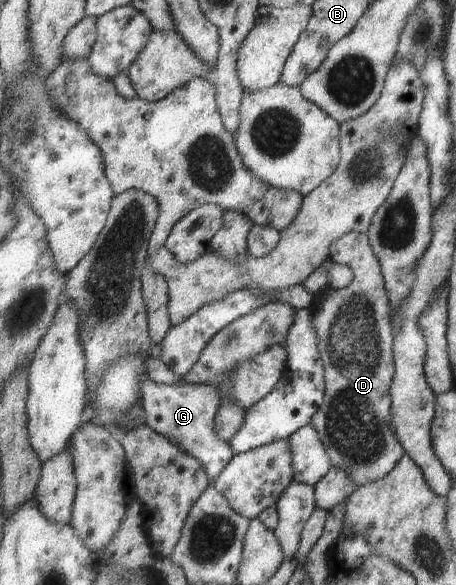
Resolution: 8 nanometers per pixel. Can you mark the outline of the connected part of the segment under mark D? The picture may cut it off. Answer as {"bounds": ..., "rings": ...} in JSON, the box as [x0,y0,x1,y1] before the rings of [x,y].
{"bounds":[309,232,407,489],"rings":[[[350,232],[338,242],[330,246],[331,260],[348,266],[353,279],[344,288],[331,288],[322,294],[324,300],[314,302],[309,308],[314,314],[314,328],[318,334],[318,350],[325,368],[325,401],[321,411],[313,417],[312,426],[318,430],[328,454],[331,465],[346,470],[355,488],[358,489],[368,482],[380,480],[397,468],[407,454],[397,438],[392,424],[393,398],[391,385],[396,375],[396,358],[394,358],[394,326],[392,319],[391,300],[386,289],[385,274],[381,261],[373,252],[369,236],[360,232]]]}

